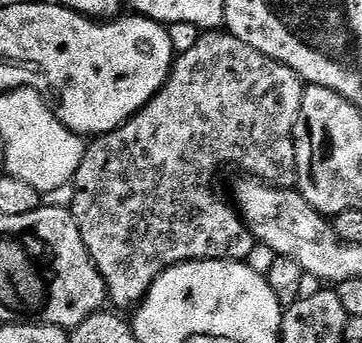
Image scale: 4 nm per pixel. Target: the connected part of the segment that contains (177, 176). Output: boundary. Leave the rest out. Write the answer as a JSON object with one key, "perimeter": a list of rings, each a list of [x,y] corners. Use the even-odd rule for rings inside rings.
{"perimeter":[[[204,32],[199,35],[201,38],[185,52],[184,55],[177,57],[172,63],[172,73],[169,74],[168,79],[164,81],[164,87],[161,88],[157,94],[151,98],[151,100],[146,103],[144,107],[139,110],[134,117],[128,122],[123,122],[120,127],[116,130],[111,130],[108,134],[102,134],[93,137],[91,141],[87,143],[86,149],[84,151],[84,159],[82,164],[78,168],[76,177],[74,179],[74,187],[76,186],[76,199],[70,203],[70,209],[73,214],[76,215],[76,222],[80,225],[80,231],[82,232],[82,240],[86,244],[86,248],[90,252],[90,256],[94,260],[94,264],[98,268],[100,274],[104,278],[104,283],[108,288],[108,296],[111,305],[121,306],[116,307],[121,311],[128,310],[131,311],[133,308],[140,305],[144,301],[144,297],[148,295],[148,289],[154,284],[154,280],[158,280],[158,276],[162,272],[166,272],[170,267],[177,266],[183,262],[201,262],[202,260],[222,260],[223,262],[243,262],[251,256],[251,252],[258,245],[256,237],[250,232],[250,228],[244,222],[244,219],[240,217],[240,211],[236,209],[235,205],[231,201],[228,202],[226,199],[220,195],[220,190],[216,187],[216,173],[219,172],[223,166],[237,166],[238,169],[244,170],[240,172],[256,172],[252,170],[268,170],[268,175],[266,175],[267,181],[271,185],[277,188],[292,188],[296,186],[296,141],[292,138],[294,136],[294,128],[296,127],[296,121],[298,120],[298,112],[302,108],[302,96],[304,95],[306,86],[305,83],[298,77],[298,75],[292,71],[290,68],[286,68],[286,64],[281,62],[275,62],[270,56],[266,56],[262,52],[258,52],[258,48],[250,48],[250,44],[242,44],[242,40],[238,40],[227,32]]]}

